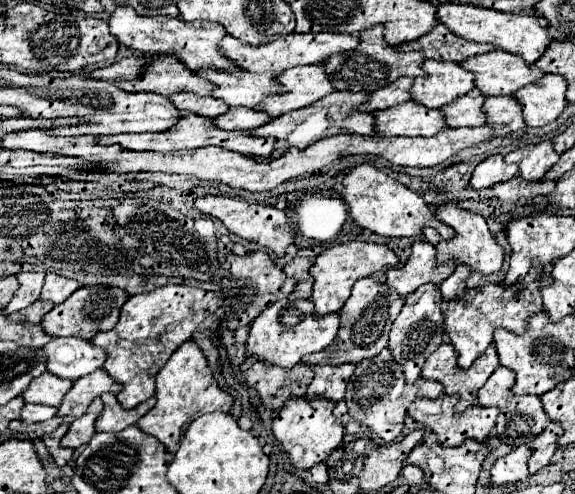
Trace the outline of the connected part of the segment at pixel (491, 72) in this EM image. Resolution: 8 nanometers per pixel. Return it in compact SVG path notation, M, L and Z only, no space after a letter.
M504 49L476 55L462 63L476 75L476 87L486 95L514 95L520 87L538 81L544 71L528 65L520 55Z

